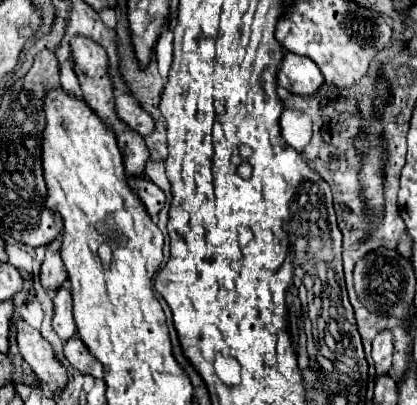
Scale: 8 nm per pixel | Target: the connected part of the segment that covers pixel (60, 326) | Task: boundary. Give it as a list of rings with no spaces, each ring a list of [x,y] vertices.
[[[60,286],[54,292],[52,326],[64,342],[76,334],[76,322],[74,322],[74,314],[72,314],[72,294],[70,294],[70,288],[66,288],[66,286]]]

